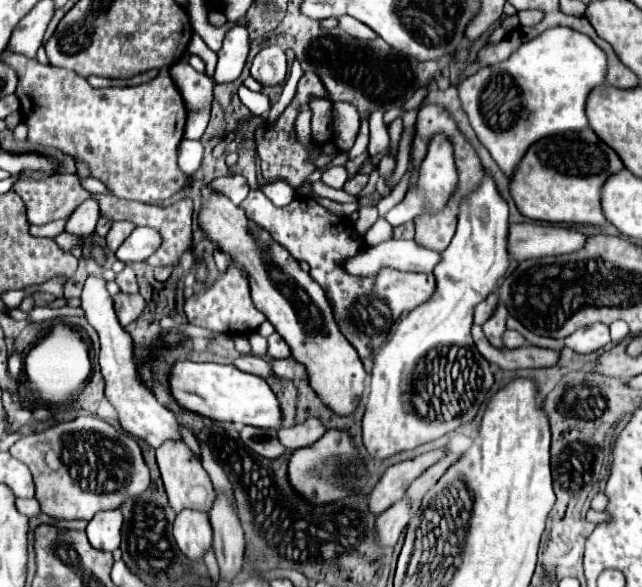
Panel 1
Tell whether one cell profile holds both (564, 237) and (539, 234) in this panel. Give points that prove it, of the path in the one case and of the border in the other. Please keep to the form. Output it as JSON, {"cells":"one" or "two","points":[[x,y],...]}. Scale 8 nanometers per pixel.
{"cells":"one","points":[[550,240]]}

